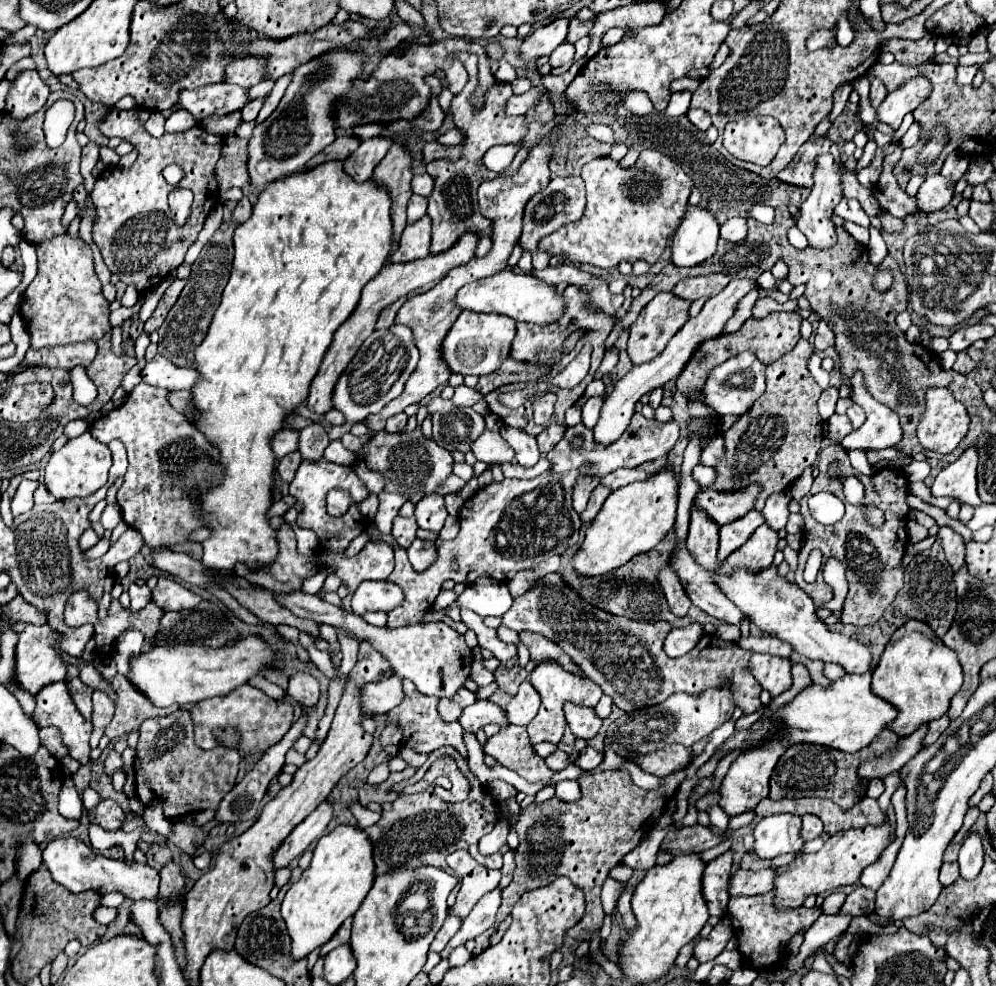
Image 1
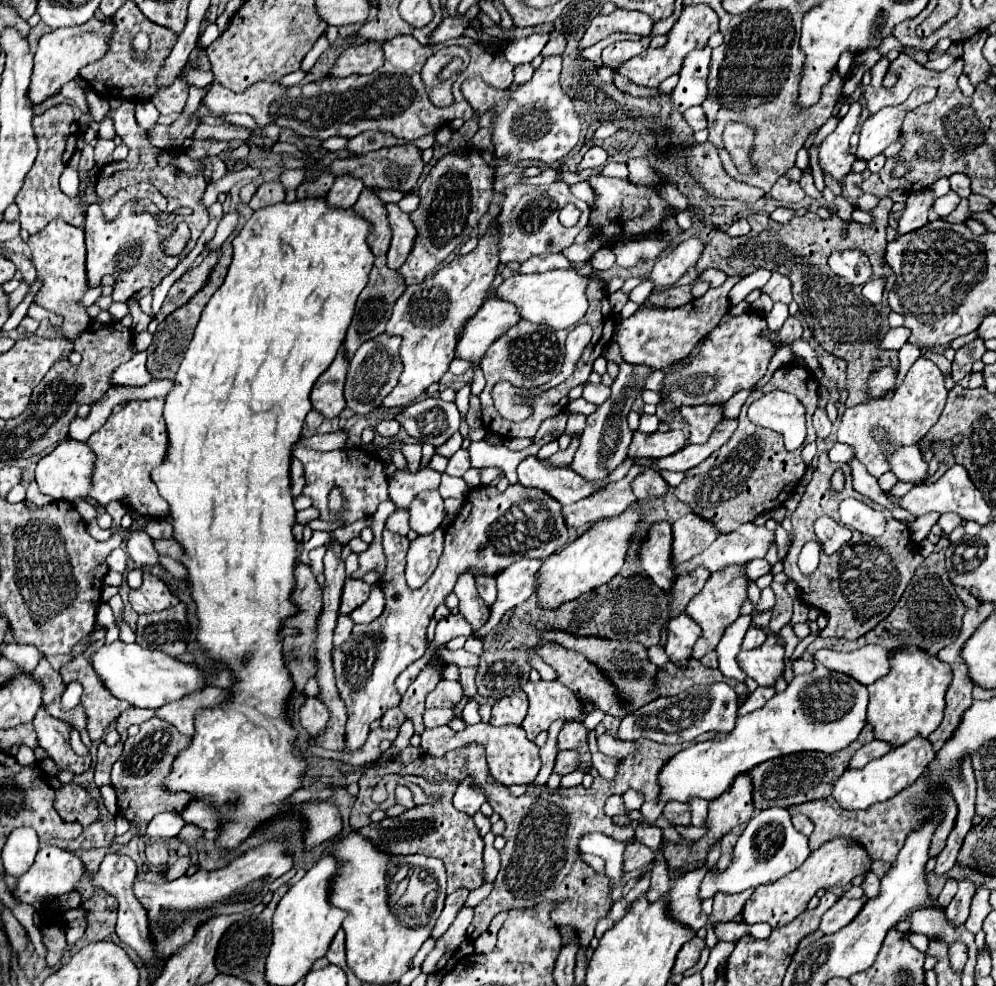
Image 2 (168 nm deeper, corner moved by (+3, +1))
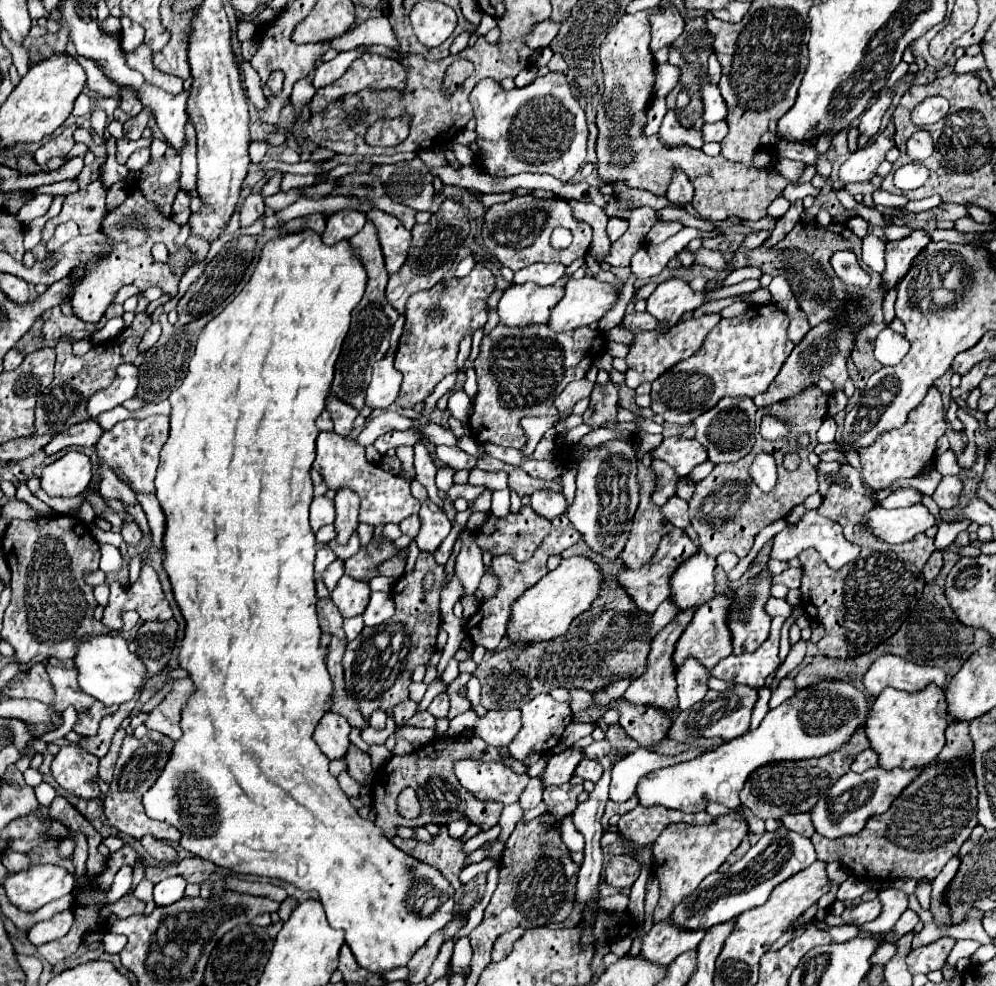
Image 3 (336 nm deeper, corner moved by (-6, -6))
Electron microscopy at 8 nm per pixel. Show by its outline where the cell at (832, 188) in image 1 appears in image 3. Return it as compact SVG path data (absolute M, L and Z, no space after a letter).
M891 89L879 93L879 99L863 113L861 123L859 123L859 135L875 135L881 127L881 119L883 113L887 111L887 107L891 105Z

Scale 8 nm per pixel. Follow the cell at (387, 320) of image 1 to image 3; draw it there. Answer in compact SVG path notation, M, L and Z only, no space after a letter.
M367 221L365 227L357 235L351 237L351 243L355 243L359 257L363 259L363 265L367 267L369 283L367 283L367 291L365 291L359 307L355 307L355 311L351 313L351 317L353 317L351 331L347 333L347 341L343 343L343 351L335 365L335 379L333 379L331 391L339 399L345 399L347 403L351 403L355 409L361 409L363 399L365 399L365 387L367 387L369 375L371 375L371 363L379 361L389 351L389 337L393 331L393 323L399 319L399 311L385 299L385 287L389 281L389 273L385 269L385 259L383 259L383 251L381 251L381 243L379 243L375 225L371 221Z

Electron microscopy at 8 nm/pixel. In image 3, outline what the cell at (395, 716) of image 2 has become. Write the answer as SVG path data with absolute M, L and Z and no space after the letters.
M407 701L407 703L399 703L399 707L393 709L393 719L395 725L405 725L413 715L417 713L417 703L415 701Z

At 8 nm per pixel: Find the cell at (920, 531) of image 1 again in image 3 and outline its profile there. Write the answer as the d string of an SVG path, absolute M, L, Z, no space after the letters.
M935 551L935 555L931 555L929 561L927 561L925 567L923 567L923 577L925 577L925 581L933 581L933 579L939 575L941 565L943 565L943 555L941 555L941 551Z

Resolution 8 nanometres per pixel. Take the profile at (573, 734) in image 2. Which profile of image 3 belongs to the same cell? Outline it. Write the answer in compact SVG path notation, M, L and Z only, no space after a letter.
M571 747L571 749L565 749L563 753L559 755L553 755L547 763L547 769L543 773L543 783L545 787L549 785L561 785L561 783L567 783L569 777L573 775L577 763L583 759L583 749L577 749L577 747Z

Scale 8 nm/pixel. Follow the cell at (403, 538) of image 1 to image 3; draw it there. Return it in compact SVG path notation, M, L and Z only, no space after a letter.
M411 515L411 517L407 517L407 519L403 519L403 521L399 523L403 535L407 535L407 537L411 537L411 539L417 537L419 525L421 525L421 523L419 523L419 517L417 517L417 515Z

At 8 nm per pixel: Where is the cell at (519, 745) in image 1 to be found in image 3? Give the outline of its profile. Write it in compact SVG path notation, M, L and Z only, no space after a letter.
M459 761L455 765L455 775L467 791L475 793L475 797L501 801L505 805L515 803L529 783L527 773L519 775L503 763Z

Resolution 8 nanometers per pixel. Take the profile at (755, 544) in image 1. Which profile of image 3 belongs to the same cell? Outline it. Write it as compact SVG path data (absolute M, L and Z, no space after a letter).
M715 595L711 601L703 603L697 611L693 621L689 623L689 627L685 629L685 633L681 635L677 647L675 647L675 667L679 667L679 663L683 663L683 659L687 657L697 657L707 669L711 669L719 659L727 657L733 653L733 637L729 631L729 609L731 609L731 599L727 595Z

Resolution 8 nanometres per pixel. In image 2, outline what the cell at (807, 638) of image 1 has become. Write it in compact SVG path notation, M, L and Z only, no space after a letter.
M868 644L854 652L834 652L826 648L816 652L816 660L822 662L826 668L848 674L850 678L862 682L864 686L886 676L886 672L890 670L888 658L890 652L884 646L876 644Z

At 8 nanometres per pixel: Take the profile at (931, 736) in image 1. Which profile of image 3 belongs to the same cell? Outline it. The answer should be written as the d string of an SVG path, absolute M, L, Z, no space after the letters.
M875 767L875 769L867 769L865 773L853 773L849 771L847 775L843 775L835 785L833 785L833 791L831 791L831 797L839 797L843 793L851 793L851 801L847 803L847 811L841 813L839 819L831 819L831 811L829 811L829 803L827 799L819 799L819 803L813 807L811 811L811 819L815 823L815 829L817 833L829 837L829 839L835 839L835 837L843 837L843 835L855 835L863 829L863 825L867 823L869 817L873 815L881 815L885 813L891 803L899 797L899 793L911 783L911 779L919 777L919 773L923 771L925 767L913 767L913 769L901 769L901 767L895 767L893 771L887 771L887 769L881 769L881 767Z

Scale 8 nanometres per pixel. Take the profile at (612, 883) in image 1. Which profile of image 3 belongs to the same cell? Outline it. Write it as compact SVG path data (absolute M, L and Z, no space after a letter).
M623 937L623 939L617 939L617 941L611 943L611 951L613 951L615 955L619 955L619 957L627 955L629 949L631 949L631 937Z

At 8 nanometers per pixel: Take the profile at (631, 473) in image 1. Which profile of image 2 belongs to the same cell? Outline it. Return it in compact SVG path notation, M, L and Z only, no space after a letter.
M646 470L632 482L632 490L638 496L638 500L650 500L660 498L668 492L668 484L662 480L662 476L654 470Z

